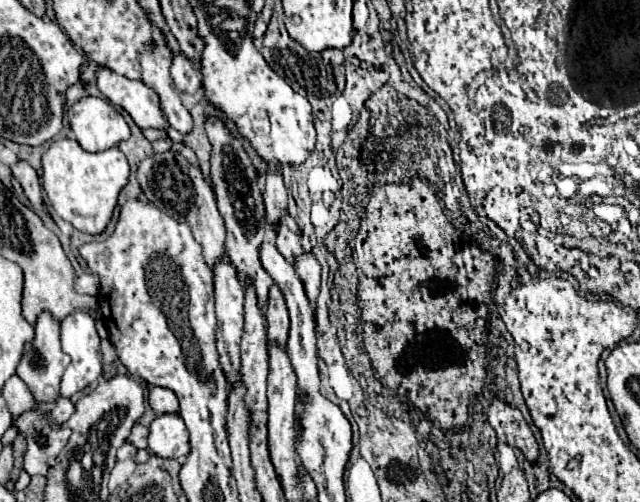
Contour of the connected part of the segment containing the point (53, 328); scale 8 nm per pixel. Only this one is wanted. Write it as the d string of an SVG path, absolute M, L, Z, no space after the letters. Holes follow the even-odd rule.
M42 312L38 316L34 328L36 328L36 336L32 342L26 344L24 356L16 368L16 374L28 384L30 392L34 394L34 398L38 402L54 402L60 392L62 374L70 364L70 356L66 356L60 348L60 322L54 320L54 316L50 316L50 312ZM34 362L40 362L40 366L34 366Z

